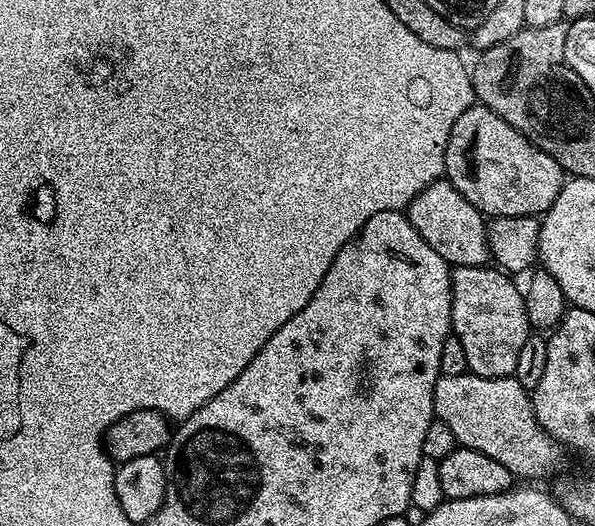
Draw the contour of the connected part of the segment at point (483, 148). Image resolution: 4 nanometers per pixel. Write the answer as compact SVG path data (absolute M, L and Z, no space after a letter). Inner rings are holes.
M476 105L465 109L453 121L453 129L449 133L449 141L445 149L445 165L443 166L446 182L451 183L474 207L487 217L517 217L518 215L542 216L557 201L557 193L561 193L565 182L565 172L549 153L545 153L537 145L530 143L513 125L509 125L493 109Z

